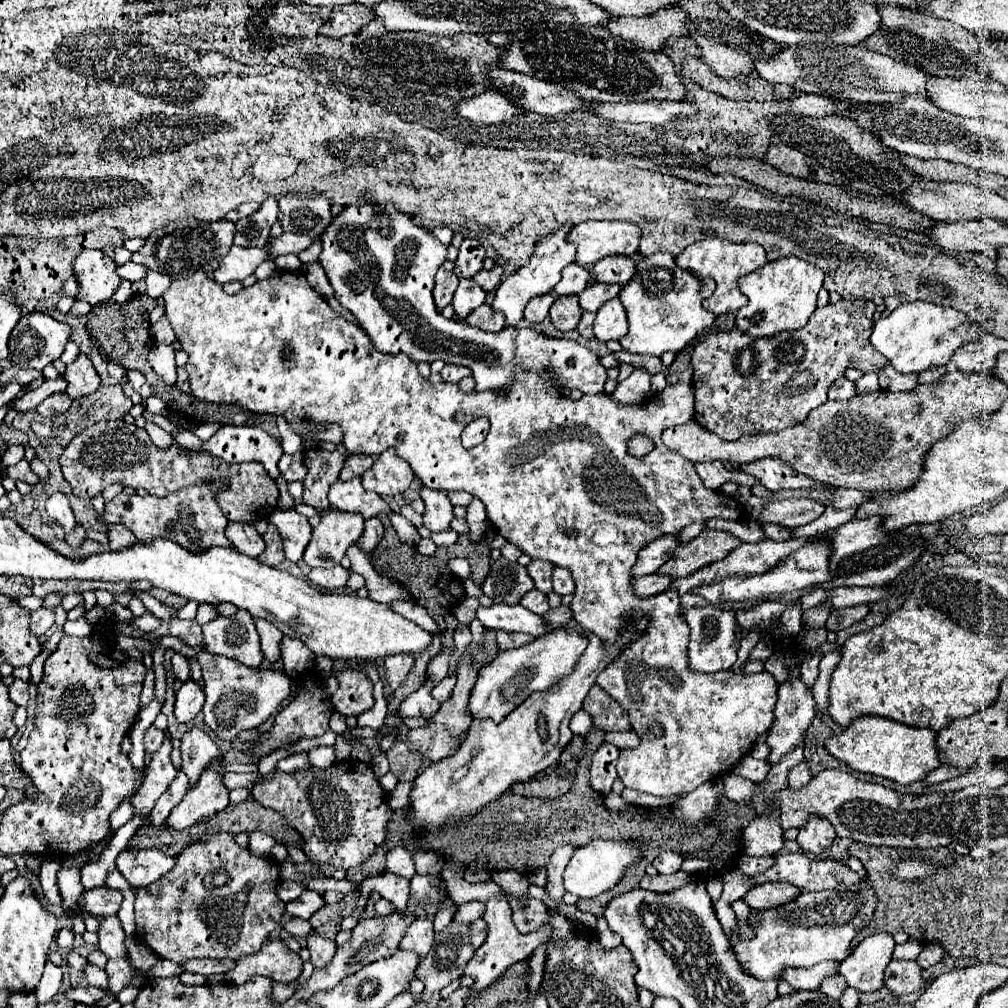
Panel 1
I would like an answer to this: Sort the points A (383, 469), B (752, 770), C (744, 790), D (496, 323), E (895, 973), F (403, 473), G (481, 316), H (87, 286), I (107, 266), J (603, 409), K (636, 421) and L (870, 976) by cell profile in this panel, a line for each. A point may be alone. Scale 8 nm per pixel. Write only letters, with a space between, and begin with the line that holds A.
A F
B
C
D G
E
H I
J K
L

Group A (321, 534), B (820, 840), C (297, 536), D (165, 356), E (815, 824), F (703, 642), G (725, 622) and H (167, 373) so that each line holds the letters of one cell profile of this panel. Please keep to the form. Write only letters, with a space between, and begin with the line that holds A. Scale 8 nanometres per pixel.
A
B E
C
D H
F G

